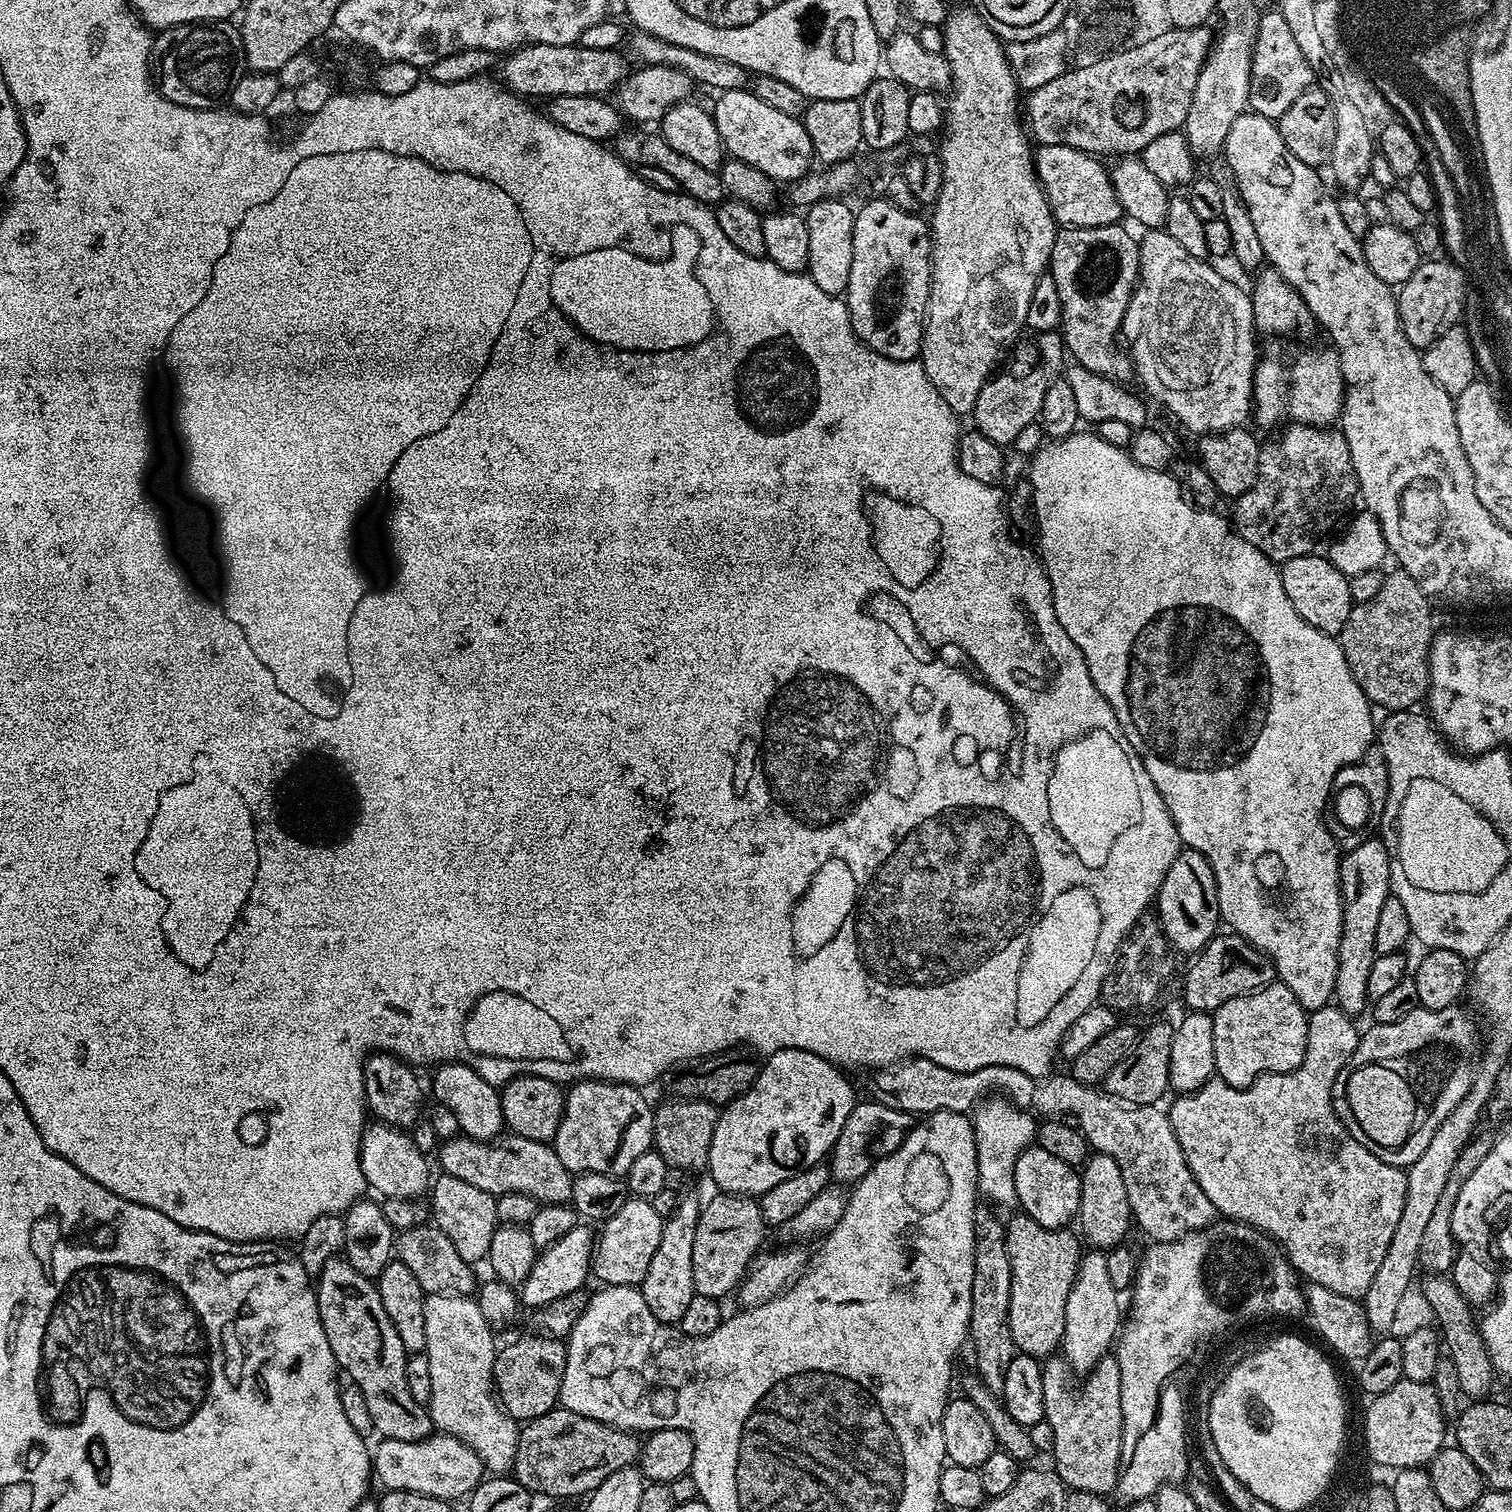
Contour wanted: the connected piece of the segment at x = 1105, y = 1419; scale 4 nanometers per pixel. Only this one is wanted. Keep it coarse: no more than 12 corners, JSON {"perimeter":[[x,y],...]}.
{"perimeter":[[1103,1356],[1072,1384],[1042,1367],[1065,1489],[1103,1497],[1120,1477],[1122,1374]]}

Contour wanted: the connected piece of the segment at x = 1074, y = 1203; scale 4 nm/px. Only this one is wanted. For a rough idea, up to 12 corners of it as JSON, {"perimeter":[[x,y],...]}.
{"perimeter":[[1038,1147],[1014,1166],[1016,1204],[1038,1226],[1068,1228],[1080,1174]]}

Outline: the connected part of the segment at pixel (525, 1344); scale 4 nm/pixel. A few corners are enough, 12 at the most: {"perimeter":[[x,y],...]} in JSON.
{"perimeter":[[527,1334],[499,1349],[495,1391],[527,1422],[557,1407],[568,1345]]}

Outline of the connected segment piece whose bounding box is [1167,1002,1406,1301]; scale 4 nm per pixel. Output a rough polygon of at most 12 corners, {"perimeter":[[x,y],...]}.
{"perimeter":[[1328,1003],[1306,1054],[1219,1078],[1168,1121],[1217,1213],[1363,1301],[1406,1172],[1346,1130],[1362,1035]]}

